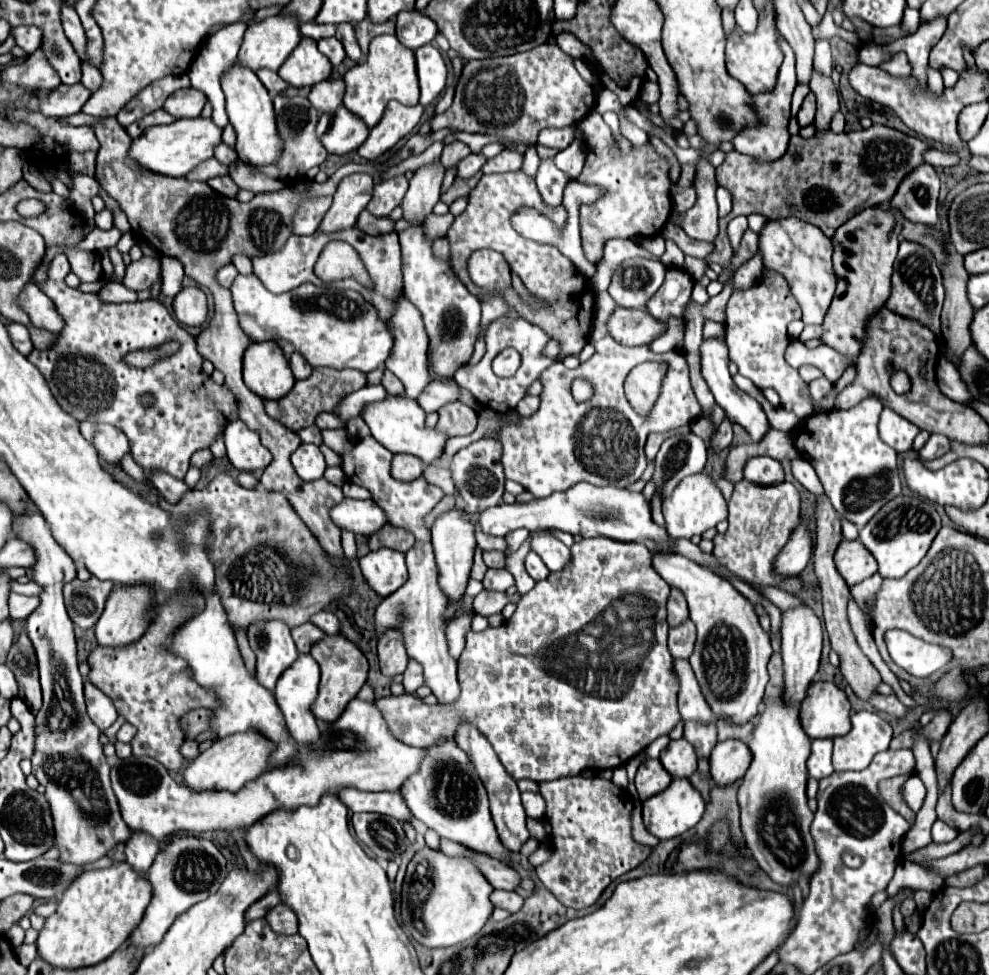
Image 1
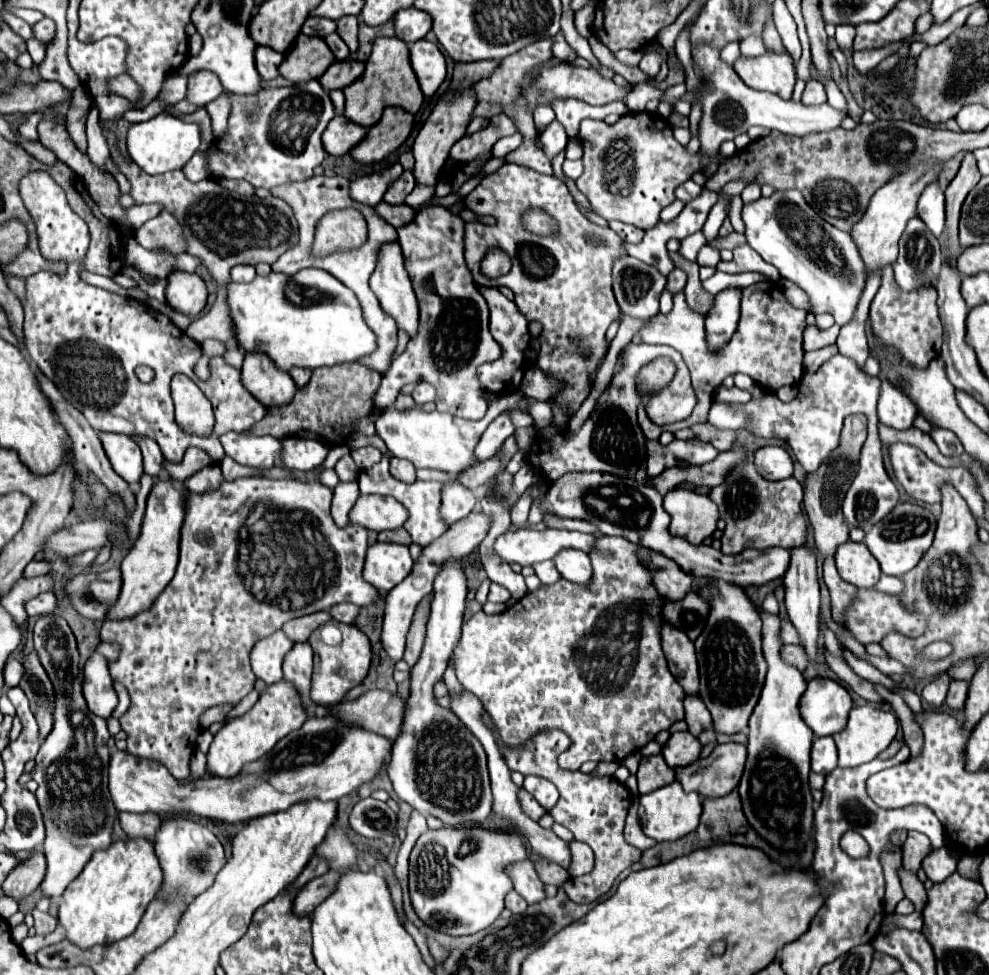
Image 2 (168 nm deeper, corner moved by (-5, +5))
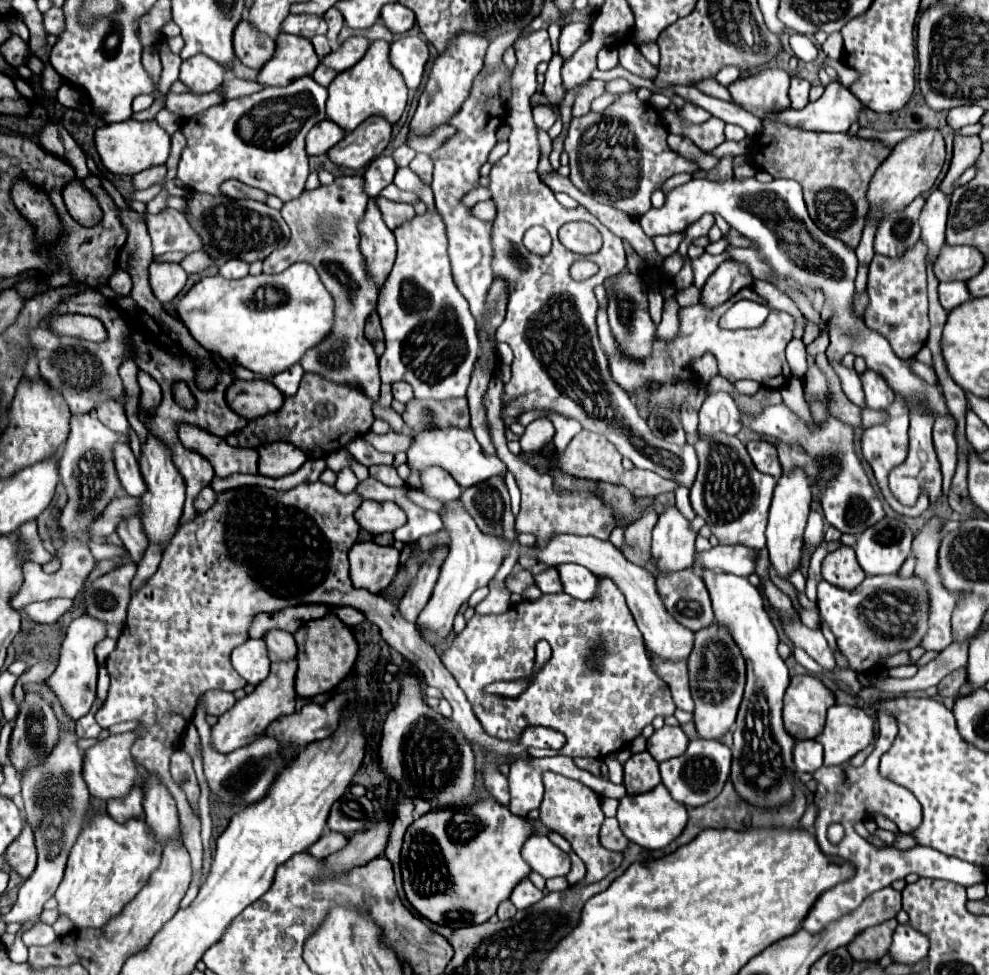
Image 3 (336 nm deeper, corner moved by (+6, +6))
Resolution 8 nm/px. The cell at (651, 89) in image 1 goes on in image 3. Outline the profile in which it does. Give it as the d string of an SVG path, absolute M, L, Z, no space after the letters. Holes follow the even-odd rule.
M652 42L652 44L640 44L640 52L642 52L654 66L658 66L660 54L658 54L658 44L656 44L656 42Z

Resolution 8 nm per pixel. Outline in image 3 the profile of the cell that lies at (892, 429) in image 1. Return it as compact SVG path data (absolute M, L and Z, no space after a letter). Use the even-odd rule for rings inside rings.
M866 370L860 376L860 380L862 380L862 386L864 386L868 408L884 410L892 402L894 392L892 392L892 388L888 388L888 380L884 380L884 376L876 376L876 372Z

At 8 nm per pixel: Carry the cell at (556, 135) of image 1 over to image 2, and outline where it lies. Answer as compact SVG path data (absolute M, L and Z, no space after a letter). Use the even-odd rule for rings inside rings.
M561 99L553 103L553 111L557 115L557 121L565 127L565 133L569 137L577 137L579 135L579 123L585 117L591 119L605 119L609 113L617 113L617 115L625 115L627 107L623 101L615 101L615 103L607 103L601 107L593 107L587 105L579 99Z

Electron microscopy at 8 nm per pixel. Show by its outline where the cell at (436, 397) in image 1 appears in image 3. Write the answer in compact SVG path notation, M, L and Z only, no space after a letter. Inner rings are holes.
M396 382L396 384L392 384L392 394L394 394L394 398L396 398L398 402L402 402L402 404L406 404L406 402L414 396L412 386L410 386L408 382Z

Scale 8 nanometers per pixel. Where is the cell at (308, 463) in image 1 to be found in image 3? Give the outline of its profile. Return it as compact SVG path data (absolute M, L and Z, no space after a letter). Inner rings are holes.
M268 442L258 448L258 474L278 478L296 472L304 462L306 454L290 442Z

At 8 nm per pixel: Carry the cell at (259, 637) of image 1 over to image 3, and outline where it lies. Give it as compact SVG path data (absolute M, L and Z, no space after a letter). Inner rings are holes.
M246 640L232 652L234 670L252 686L258 686L270 672L270 660L264 640Z

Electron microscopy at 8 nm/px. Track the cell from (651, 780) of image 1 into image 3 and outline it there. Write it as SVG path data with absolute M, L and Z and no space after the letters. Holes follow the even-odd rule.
M632 754L630 760L624 764L624 786L628 794L644 794L660 784L658 762L648 754Z

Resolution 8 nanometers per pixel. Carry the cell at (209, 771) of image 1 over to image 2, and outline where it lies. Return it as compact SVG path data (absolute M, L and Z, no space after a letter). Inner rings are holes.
M287 681L269 685L261 693L259 701L243 717L229 721L213 737L213 743L207 753L207 769L211 771L211 775L217 777L235 777L237 773L241 773L243 765L257 761L257 757L267 755L277 745L277 741L281 741L291 731L299 729L305 723L305 719L307 715L301 707L299 693L293 689L293 685L289 685Z

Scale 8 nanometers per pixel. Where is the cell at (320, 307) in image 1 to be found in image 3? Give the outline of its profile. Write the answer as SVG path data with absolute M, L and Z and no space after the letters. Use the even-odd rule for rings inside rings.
M296 262L290 268L286 268L282 274L276 276L274 282L268 274L258 276L244 276L240 280L228 280L220 274L216 276L204 276L200 282L196 282L176 304L176 314L184 322L184 326L190 330L190 334L200 342L210 354L218 356L226 364L238 364L242 368L248 368L252 372L260 374L278 374L292 364L296 364L304 352L324 338L328 338L332 324L334 324L334 302L324 284L320 282L316 270L308 262ZM274 286L278 288L278 310L254 310L252 304L256 302L256 290L258 288Z

